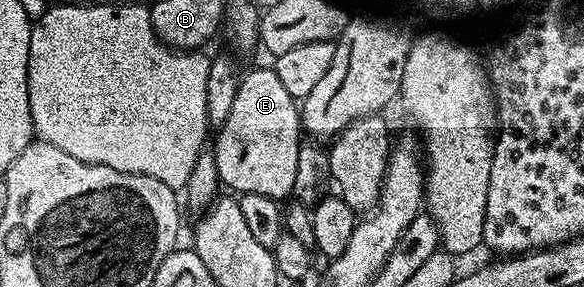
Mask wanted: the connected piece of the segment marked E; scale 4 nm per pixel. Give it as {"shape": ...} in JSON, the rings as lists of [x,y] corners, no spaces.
{"shape":[[[262,67],[259,71],[250,71],[245,76],[244,74],[238,80],[238,88],[236,89],[235,101],[232,102],[232,109],[229,110],[228,119],[224,121],[221,127],[217,128],[216,136],[212,139],[212,152],[215,157],[216,169],[218,170],[218,182],[223,188],[231,187],[232,190],[238,191],[239,196],[247,195],[248,193],[260,193],[269,199],[279,201],[285,200],[285,195],[289,196],[296,185],[296,157],[298,156],[298,146],[304,142],[304,132],[302,130],[302,122],[300,120],[300,107],[293,97],[284,89],[280,79],[276,77],[276,73],[269,67]]]}

